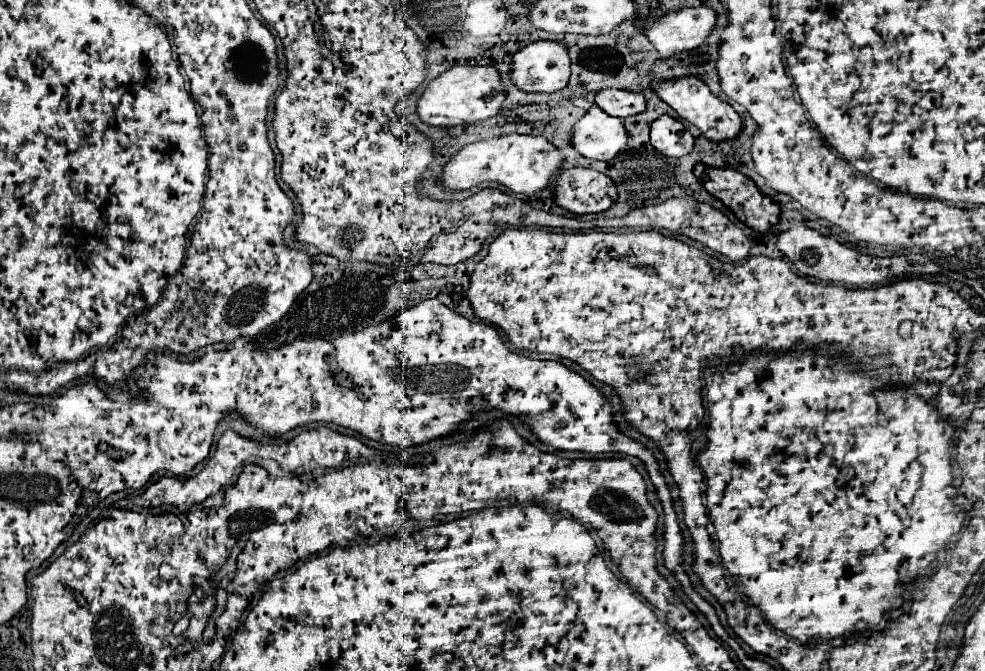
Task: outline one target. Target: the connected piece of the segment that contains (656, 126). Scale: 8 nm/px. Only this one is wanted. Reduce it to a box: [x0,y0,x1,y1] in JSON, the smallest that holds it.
[650,114,694,158]

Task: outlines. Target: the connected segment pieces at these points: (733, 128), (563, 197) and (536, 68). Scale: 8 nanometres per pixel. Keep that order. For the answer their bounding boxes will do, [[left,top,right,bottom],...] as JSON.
[[650,76,742,142],[552,168,618,214],[512,40,570,94]]

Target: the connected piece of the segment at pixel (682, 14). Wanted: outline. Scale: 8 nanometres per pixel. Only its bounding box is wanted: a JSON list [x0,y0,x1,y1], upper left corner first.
[644,8,716,58]

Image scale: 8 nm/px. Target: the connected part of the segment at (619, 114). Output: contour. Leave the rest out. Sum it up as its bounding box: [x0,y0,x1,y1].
[594,88,646,118]

